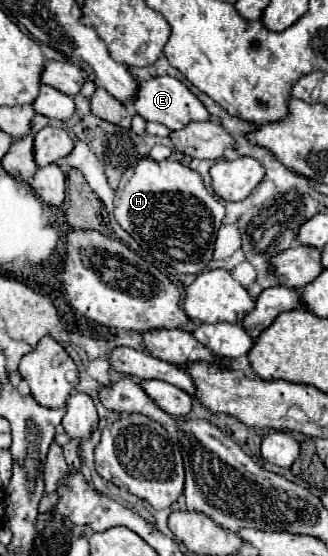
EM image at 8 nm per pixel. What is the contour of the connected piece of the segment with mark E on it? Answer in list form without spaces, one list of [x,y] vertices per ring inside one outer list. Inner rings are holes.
[[[161,75],[161,77],[149,77],[145,81],[139,81],[137,85],[137,99],[133,99],[135,111],[145,119],[145,121],[155,121],[165,125],[171,131],[177,131],[185,127],[189,121],[207,121],[211,119],[203,103],[187,89],[185,83],[181,83],[175,77]]]

